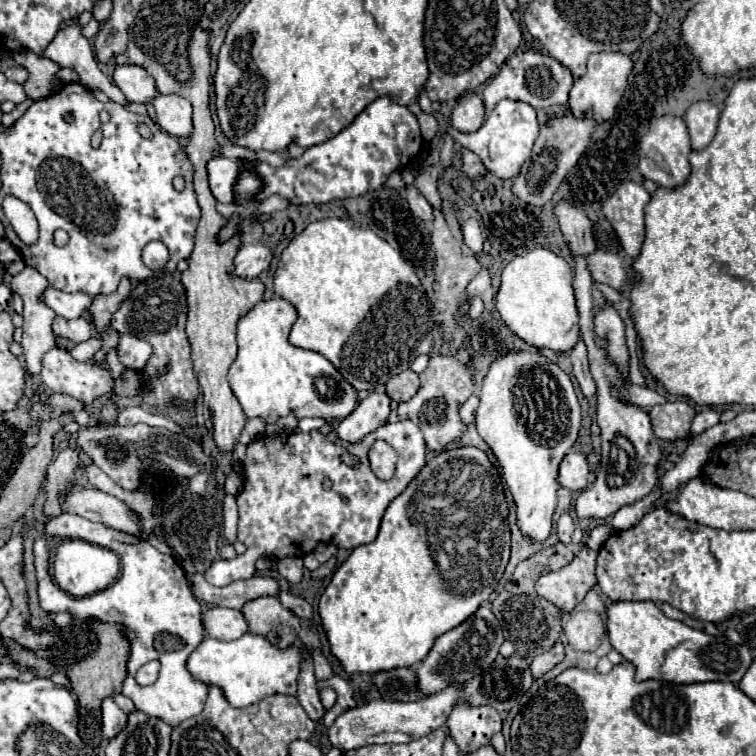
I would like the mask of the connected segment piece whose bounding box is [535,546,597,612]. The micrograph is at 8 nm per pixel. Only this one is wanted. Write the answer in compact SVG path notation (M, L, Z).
M583 546L567 566L539 576L535 590L539 596L553 602L561 612L571 612L597 584L595 560L597 552Z

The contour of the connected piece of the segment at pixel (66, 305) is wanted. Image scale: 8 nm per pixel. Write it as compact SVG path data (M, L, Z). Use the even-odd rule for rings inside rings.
M47 288L47 292L45 292L47 306L51 306L57 316L63 316L67 320L83 316L87 312L87 308L91 308L91 300L93 298L83 292L67 294L67 292L61 292L55 288Z

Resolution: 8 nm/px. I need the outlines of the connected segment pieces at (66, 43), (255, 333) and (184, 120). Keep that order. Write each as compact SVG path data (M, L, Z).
M77 24L65 26L57 32L57 36L51 40L51 44L45 50L45 56L49 60L55 60L59 66L69 66L77 70L79 80L87 88L99 88L103 90L109 100L117 104L125 104L123 92L109 82L109 78L99 70L97 60L93 58L93 50L87 38L81 36L81 28Z
M271 298L271 300L261 300L255 304L237 324L237 344L239 344L239 354L237 360L229 368L229 384L233 394L237 396L243 412L247 418L261 416L267 422L275 422L281 416L295 414L299 420L301 418L325 418L325 420L343 420L353 412L357 406L357 392L355 388L333 368L333 364L321 356L319 352L303 350L293 344L289 344L289 332L291 326L297 320L297 310L295 306L285 300L285 298Z
M157 94L157 98L153 100L153 108L155 108L155 116L157 116L157 124L171 136L175 138L187 138L191 136L191 104L177 96L177 94Z

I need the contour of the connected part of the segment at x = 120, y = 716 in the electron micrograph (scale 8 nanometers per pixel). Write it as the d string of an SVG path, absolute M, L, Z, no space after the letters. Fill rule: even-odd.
M105 698L103 700L103 724L101 724L101 730L105 734L105 738L115 738L127 724L127 714L111 700L111 698Z

